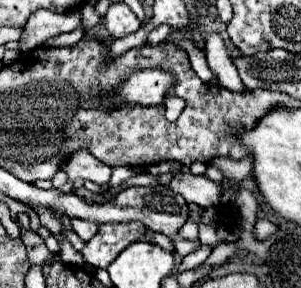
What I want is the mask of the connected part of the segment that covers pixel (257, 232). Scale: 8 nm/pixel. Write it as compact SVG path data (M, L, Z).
M260 219L260 221L256 221L256 225L254 225L254 237L258 239L258 241L264 241L264 239L268 239L270 235L274 235L278 231L278 225L274 225L272 221L268 221L268 219Z

